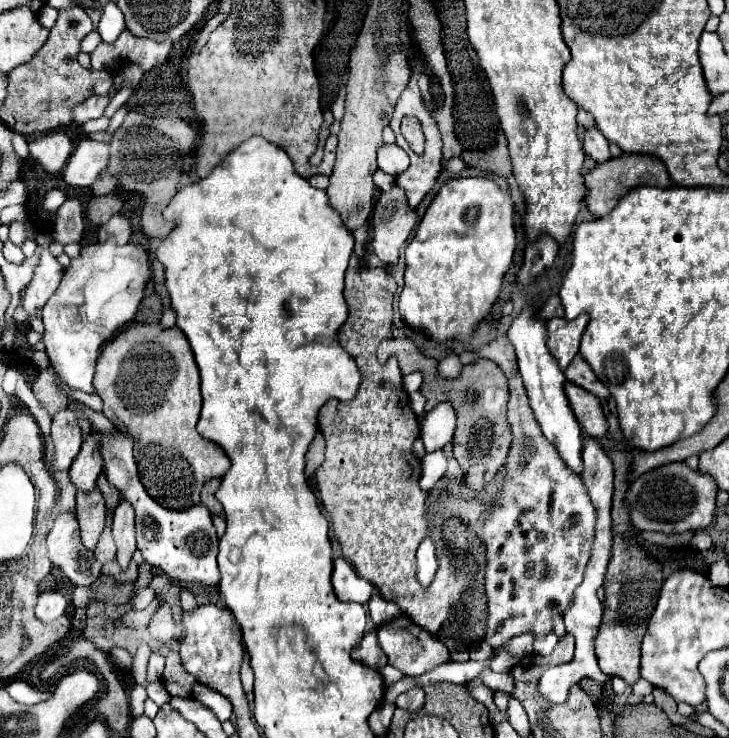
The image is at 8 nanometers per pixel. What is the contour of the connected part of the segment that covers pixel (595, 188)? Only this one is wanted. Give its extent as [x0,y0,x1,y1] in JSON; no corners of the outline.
[584,153,672,217]

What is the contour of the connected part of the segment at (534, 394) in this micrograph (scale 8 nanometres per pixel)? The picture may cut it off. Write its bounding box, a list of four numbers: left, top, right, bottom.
[508,309,584,477]

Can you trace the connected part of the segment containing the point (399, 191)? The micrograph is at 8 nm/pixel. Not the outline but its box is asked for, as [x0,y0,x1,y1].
[372,185,418,265]

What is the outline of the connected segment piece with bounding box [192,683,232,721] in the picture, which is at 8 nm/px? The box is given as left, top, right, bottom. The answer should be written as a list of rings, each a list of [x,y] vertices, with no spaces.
[[[196,683],[194,685],[194,691],[192,691],[192,697],[202,701],[208,709],[214,711],[214,715],[220,719],[220,721],[226,721],[232,713],[232,703],[222,695],[218,693],[216,689],[208,687],[208,685],[202,685],[202,683]]]

